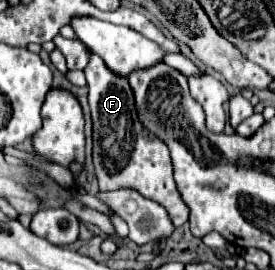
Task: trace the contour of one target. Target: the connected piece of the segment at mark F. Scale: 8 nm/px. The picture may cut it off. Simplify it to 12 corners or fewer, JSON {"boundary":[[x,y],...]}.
{"boundary":[[84,72],[100,190],[134,188],[188,222],[170,150],[142,128],[128,78]]}

